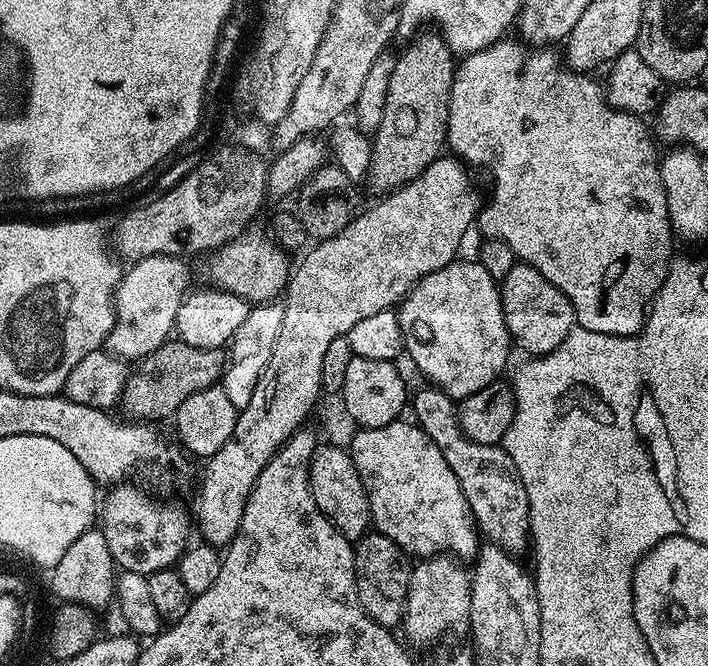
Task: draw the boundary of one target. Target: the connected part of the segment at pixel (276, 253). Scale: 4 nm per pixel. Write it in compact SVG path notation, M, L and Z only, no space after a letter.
M245 230L230 243L215 249L213 256L216 257L208 264L208 276L215 287L230 294L238 294L242 299L257 305L275 301L287 289L290 256L276 240L270 238L267 231L264 231L265 233L252 231Z

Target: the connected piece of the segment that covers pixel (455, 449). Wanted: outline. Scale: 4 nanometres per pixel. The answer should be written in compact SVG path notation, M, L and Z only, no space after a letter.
M424 387L428 388L422 389L417 396L415 393L410 400L410 408L416 411L415 423L432 439L434 446L442 450L446 466L454 470L454 478L458 478L458 486L462 486L466 502L470 502L481 537L514 557L523 557L523 552L530 548L530 502L510 454L503 447L474 442L462 430L457 401L438 387Z

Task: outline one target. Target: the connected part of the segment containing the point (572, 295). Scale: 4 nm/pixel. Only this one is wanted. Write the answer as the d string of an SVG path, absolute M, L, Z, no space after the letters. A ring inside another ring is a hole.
M508 39L493 40L482 50L467 53L457 63L450 90L447 147L469 165L488 164L492 160L492 197L486 200L478 213L478 228L488 232L484 234L491 239L504 240L523 263L534 266L546 279L554 282L554 286L558 286L558 290L562 290L566 298L570 298L579 327L611 336L637 336L644 329L652 299L662 286L668 273L668 265L674 259L674 233L668 217L666 190L660 173L658 152L656 156L657 141L654 136L652 141L652 136L648 133L647 126L640 121L643 119L639 115L612 107L606 99L601 81L599 84L588 77L591 75L587 71L569 66L562 59L561 53L559 56L555 52L555 47L529 46L519 39Z

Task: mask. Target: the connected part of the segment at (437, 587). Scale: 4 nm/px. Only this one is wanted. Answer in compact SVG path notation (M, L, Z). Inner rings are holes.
M447 554L421 559L410 574L402 629L414 643L432 644L442 639L451 628L463 629L467 625L471 597L472 578L469 569L459 559Z

